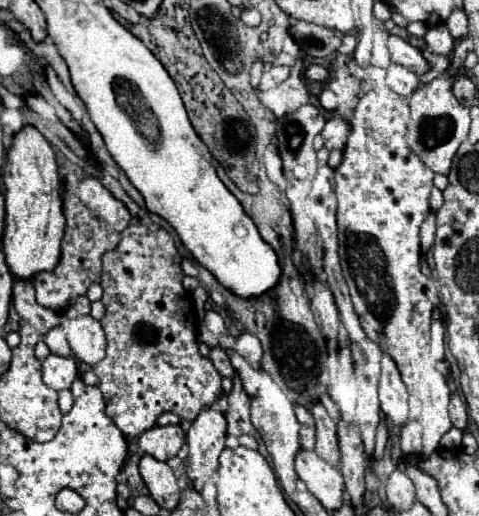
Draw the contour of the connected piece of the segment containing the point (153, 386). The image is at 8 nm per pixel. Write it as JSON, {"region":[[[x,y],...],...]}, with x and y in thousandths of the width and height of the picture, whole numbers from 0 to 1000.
{"region":[[[269,434],[253,450],[248,477],[215,496],[211,585],[219,589],[219,612],[211,616],[211,636],[223,647],[223,690],[198,705],[194,717],[207,729],[219,802],[261,845],[286,849],[294,837],[319,829],[336,798],[365,798],[378,810],[403,814],[411,798],[441,787],[461,760],[461,725],[445,713],[441,698],[424,694],[411,678],[403,597],[378,543],[378,496],[357,453],[340,442]]]}

